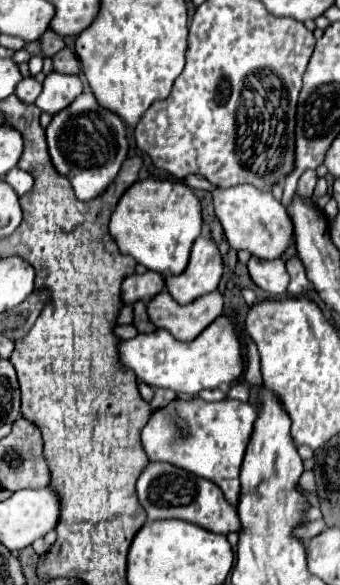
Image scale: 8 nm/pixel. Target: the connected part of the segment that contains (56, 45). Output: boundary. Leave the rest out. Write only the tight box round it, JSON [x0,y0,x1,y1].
[38,28,64,58]

